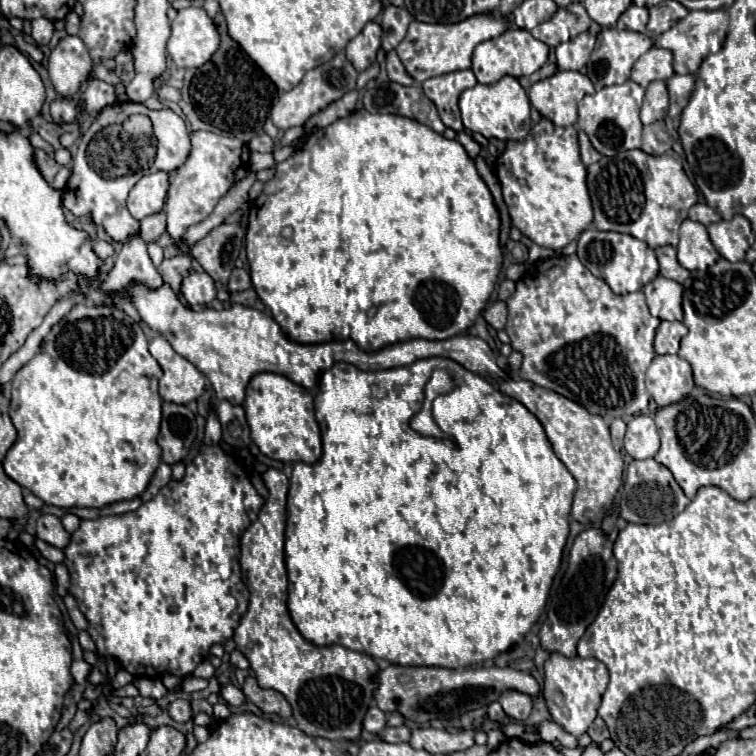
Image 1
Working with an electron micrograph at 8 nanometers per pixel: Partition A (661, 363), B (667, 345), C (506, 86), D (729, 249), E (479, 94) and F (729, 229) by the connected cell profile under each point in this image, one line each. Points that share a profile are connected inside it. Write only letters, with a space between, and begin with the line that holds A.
A
B
C E
D F

